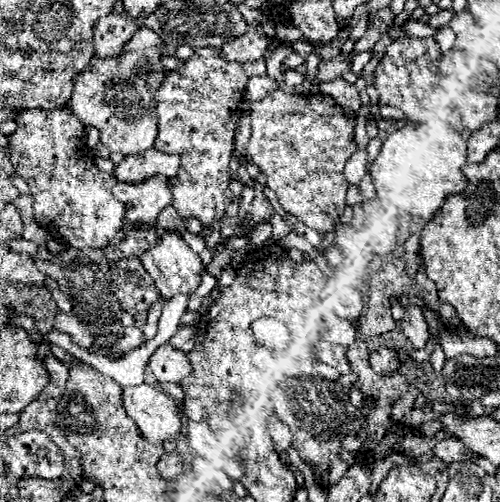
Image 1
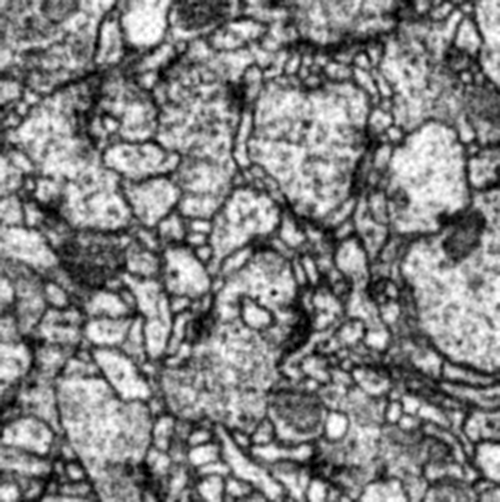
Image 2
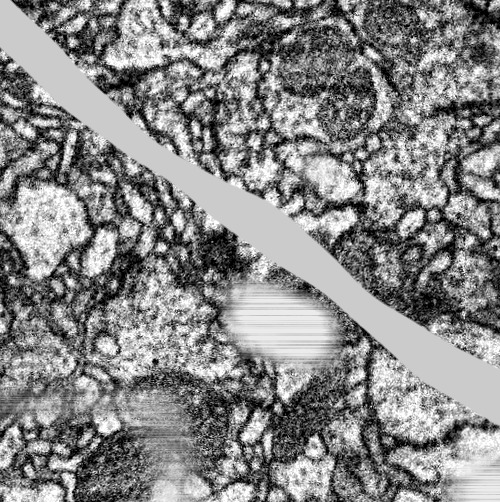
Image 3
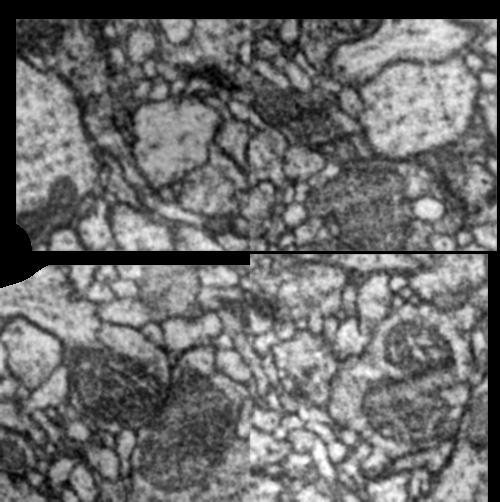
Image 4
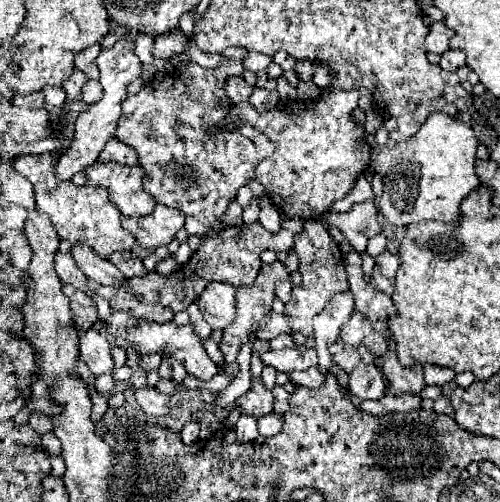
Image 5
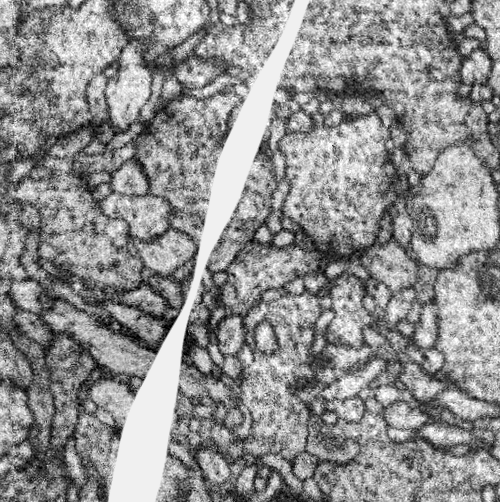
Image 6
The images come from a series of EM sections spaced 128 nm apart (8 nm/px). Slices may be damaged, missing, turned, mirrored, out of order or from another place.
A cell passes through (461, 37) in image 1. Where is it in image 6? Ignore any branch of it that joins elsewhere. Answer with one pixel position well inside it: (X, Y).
(476, 68)

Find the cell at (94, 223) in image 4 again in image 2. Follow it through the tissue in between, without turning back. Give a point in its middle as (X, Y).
(484, 169)

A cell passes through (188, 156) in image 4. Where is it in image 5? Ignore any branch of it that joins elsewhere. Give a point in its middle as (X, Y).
(425, 178)

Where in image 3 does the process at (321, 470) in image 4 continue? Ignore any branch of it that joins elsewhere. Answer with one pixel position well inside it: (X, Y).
(226, 6)

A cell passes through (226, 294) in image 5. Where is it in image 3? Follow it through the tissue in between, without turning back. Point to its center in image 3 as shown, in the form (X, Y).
(272, 280)

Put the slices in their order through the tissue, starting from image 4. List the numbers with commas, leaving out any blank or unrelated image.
4, 3, 1, 2, 6, 5

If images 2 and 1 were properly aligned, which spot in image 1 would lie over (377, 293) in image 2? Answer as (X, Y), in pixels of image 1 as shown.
(386, 281)

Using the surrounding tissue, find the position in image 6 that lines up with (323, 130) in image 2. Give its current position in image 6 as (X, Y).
(349, 167)

